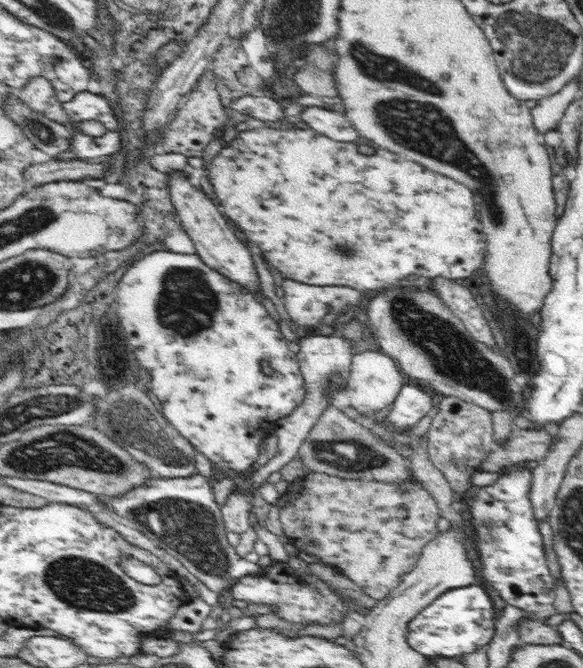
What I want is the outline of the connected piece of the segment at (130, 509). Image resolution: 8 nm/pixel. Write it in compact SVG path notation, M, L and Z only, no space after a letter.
M199 473L171 479L153 477L122 496L102 496L100 501L104 508L128 520L130 528L140 530L168 554L182 560L189 572L222 598L235 579L259 572L257 564L238 556L228 543L221 507L216 503L210 480Z

